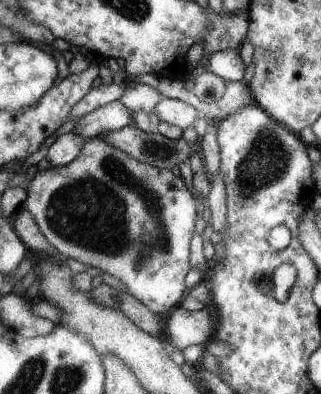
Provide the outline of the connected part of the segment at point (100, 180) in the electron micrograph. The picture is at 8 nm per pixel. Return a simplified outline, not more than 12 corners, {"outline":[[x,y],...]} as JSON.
{"outline":[[87,140],[22,208],[62,259],[169,317],[197,201]]}

